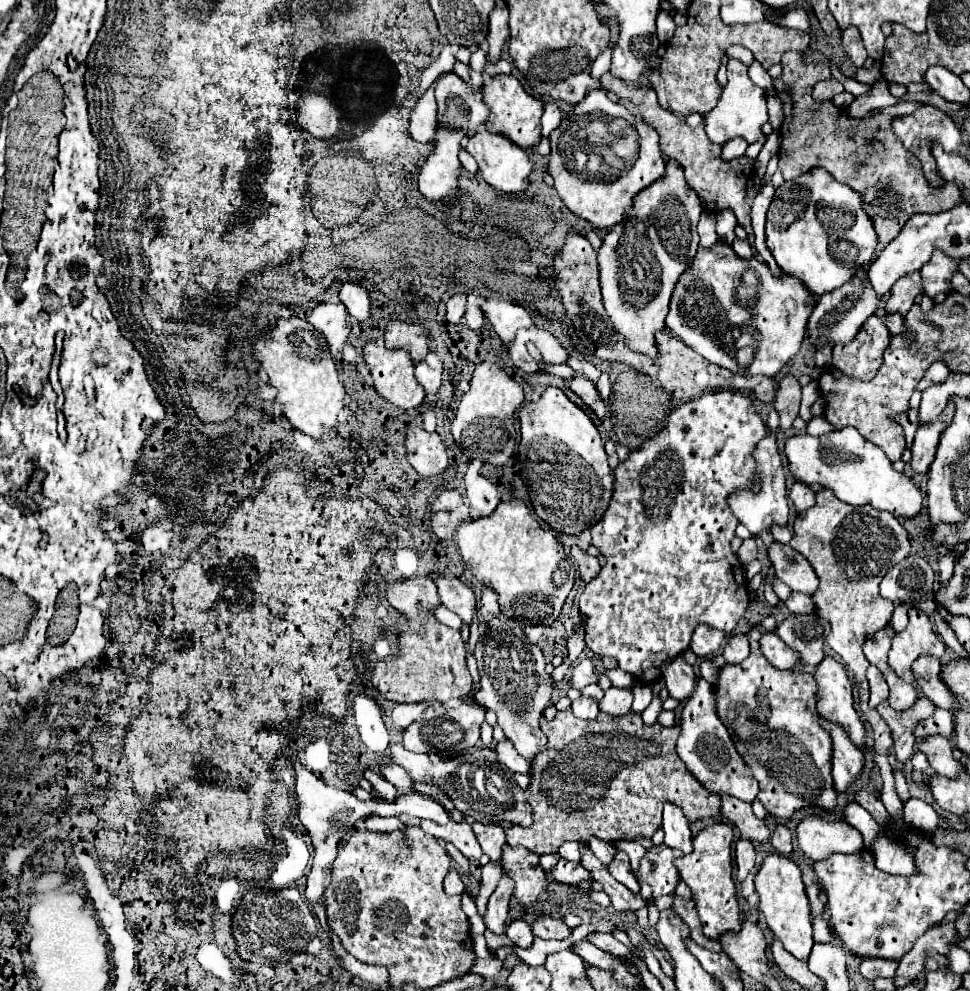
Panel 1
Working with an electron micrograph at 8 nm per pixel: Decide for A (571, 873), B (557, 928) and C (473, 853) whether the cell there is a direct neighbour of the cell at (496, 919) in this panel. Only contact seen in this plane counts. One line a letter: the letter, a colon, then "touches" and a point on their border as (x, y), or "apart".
A: apart
B: apart
C: apart

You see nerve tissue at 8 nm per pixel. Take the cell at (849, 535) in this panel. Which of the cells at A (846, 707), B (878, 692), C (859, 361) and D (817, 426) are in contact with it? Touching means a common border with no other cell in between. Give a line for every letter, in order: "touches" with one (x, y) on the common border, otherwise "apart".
A: touches (845, 668)
B: touches (869, 689)
C: apart
D: apart

